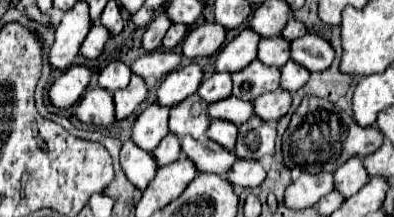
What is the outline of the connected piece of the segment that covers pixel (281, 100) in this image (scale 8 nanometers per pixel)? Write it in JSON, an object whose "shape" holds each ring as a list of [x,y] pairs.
{"shape":[[[276,89],[266,95],[260,95],[254,101],[254,111],[264,121],[278,121],[282,115],[288,113],[290,107],[292,107],[292,95],[284,89]]]}

